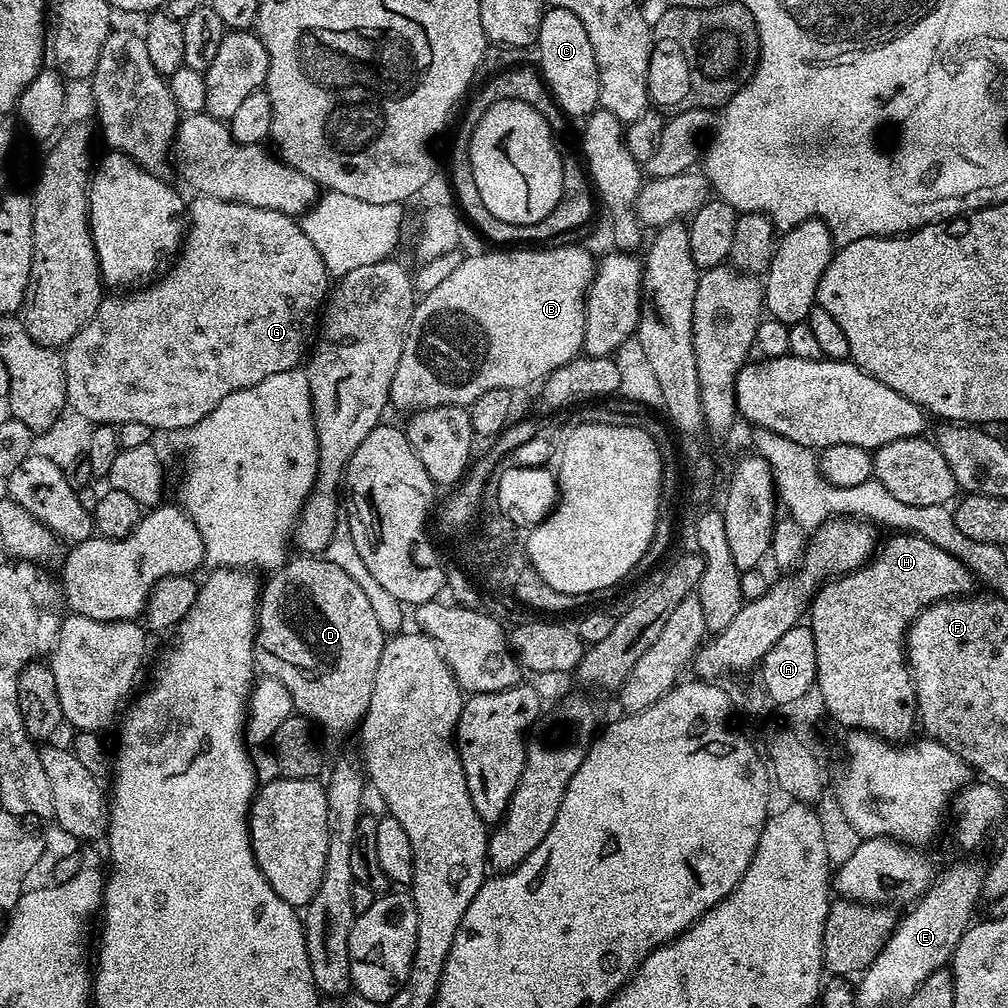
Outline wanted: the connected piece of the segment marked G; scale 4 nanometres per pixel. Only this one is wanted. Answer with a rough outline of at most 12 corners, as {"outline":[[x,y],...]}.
{"outline":[[196,194],[171,267],[63,349],[93,425],[179,433],[297,367],[330,273]]}

